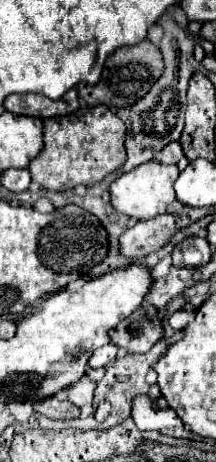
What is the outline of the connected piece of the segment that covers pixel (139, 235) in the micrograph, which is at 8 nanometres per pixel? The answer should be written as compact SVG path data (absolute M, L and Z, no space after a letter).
M171 213L137 221L119 237L119 253L129 259L141 259L165 247L175 231L175 217Z

